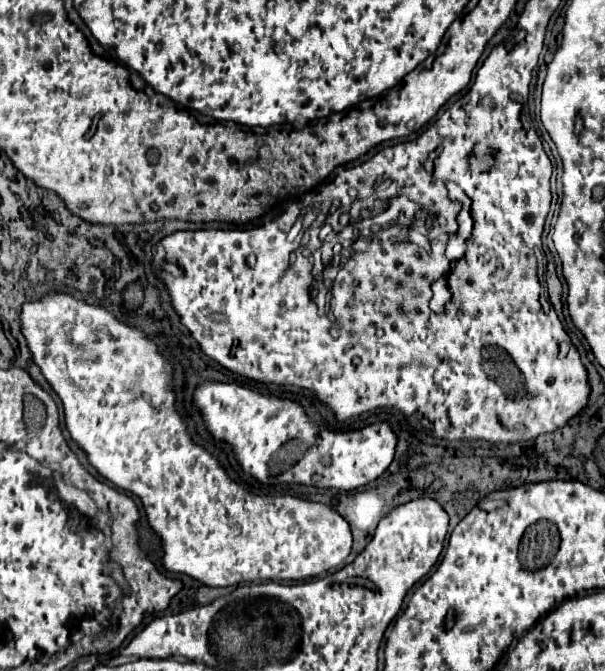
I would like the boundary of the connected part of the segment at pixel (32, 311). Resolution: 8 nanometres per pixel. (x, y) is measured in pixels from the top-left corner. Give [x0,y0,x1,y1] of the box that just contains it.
[20,292,352,586]

